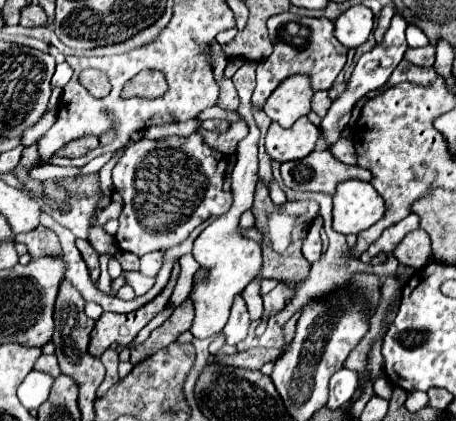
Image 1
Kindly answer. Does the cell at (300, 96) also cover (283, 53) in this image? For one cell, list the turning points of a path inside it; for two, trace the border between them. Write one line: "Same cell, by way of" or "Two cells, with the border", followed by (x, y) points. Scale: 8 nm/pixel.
Two cells, with the border (263, 108), (266, 99), (270, 97), (274, 89), (277, 89), (278, 85), (288, 79), (288, 77), (307, 76), (310, 80), (311, 90), (315, 92)

